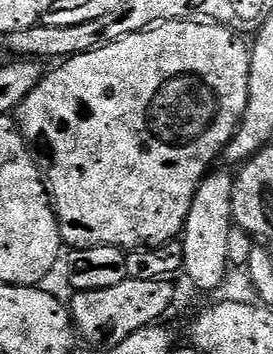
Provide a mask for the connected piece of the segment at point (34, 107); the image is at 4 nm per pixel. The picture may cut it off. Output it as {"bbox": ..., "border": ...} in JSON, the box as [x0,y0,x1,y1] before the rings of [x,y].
{"bbox":[17,19,251,249],"border":[[[178,19],[172,23],[161,23],[138,31],[132,35],[121,37],[109,45],[96,51],[74,55],[58,64],[56,71],[48,70],[43,80],[25,97],[25,101],[17,109],[17,122],[24,139],[30,141],[36,148],[47,150],[45,167],[45,182],[50,194],[55,215],[59,219],[59,233],[64,244],[72,248],[96,247],[99,243],[113,245],[124,249],[136,247],[156,247],[168,243],[182,232],[185,221],[189,217],[189,205],[193,205],[193,197],[197,193],[203,176],[212,170],[211,162],[223,154],[223,148],[235,135],[243,114],[247,108],[249,93],[249,65],[251,64],[251,47],[242,34],[229,27],[210,21],[192,21]]]}

